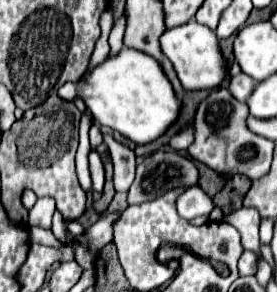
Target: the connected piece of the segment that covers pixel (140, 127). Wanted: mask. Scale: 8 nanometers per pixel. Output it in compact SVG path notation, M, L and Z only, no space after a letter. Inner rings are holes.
M123 47L119 55L105 59L77 83L65 83L57 93L67 101L73 101L75 95L79 95L97 123L119 131L137 145L147 145L159 139L181 115L181 99L159 61L129 47Z

